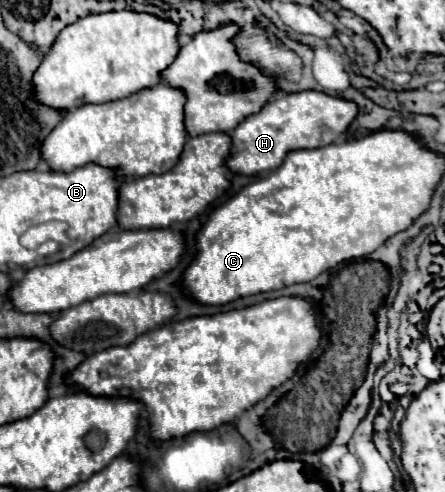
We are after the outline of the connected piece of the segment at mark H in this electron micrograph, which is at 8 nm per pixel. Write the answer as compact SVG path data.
M308 90L294 94L276 94L260 112L244 118L232 132L228 132L232 148L226 158L226 168L234 174L238 172L244 176L276 170L284 162L284 156L292 150L322 148L338 142L356 114L358 108L354 102L332 98L324 92Z

